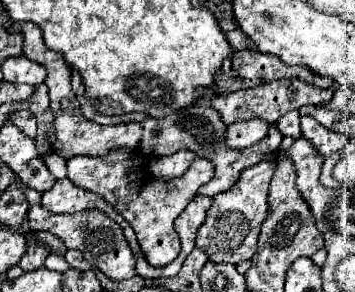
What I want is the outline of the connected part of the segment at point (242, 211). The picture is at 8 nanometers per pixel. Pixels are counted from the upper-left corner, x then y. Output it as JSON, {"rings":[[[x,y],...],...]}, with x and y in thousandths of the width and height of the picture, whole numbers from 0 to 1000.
{"rings":[[[730,555],[679,589],[668,630],[639,658],[600,671],[600,705],[583,726],[572,774],[555,795],[555,849],[566,849],[594,897],[679,904],[724,856],[730,781],[752,747],[758,623],[775,589],[775,555]]]}

